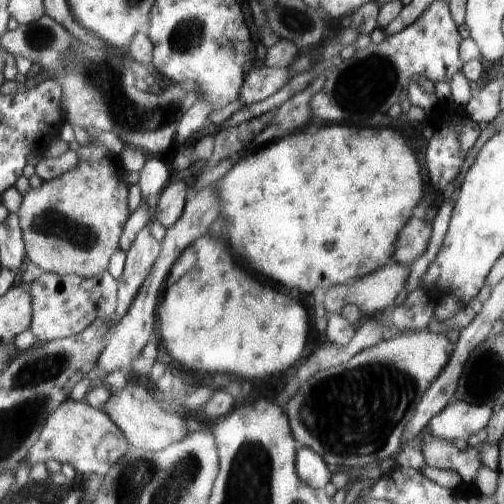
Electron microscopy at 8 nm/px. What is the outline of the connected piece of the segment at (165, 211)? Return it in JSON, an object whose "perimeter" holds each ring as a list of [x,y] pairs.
{"perimeter":[[[175,178],[161,194],[156,209],[156,220],[169,229],[184,216],[188,204],[188,184],[184,180],[179,181]]]}

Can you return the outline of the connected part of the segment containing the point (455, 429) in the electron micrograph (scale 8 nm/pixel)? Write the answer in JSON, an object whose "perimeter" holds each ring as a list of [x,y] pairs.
{"perimeter":[[[452,400],[428,422],[425,435],[451,442],[454,438],[468,441],[472,434],[480,434],[480,430],[486,428],[490,416],[490,404],[472,406],[472,402]]]}

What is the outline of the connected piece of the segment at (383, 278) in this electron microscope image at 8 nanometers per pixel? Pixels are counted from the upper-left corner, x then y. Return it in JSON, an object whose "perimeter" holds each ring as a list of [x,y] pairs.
{"perimeter":[[[392,258],[384,267],[378,268],[377,271],[371,272],[369,275],[362,276],[361,279],[353,279],[351,282],[330,287],[326,290],[324,298],[326,313],[329,315],[339,313],[341,308],[352,303],[356,304],[367,317],[377,317],[387,307],[393,307],[398,294],[406,286],[409,270],[409,268],[402,266],[402,264],[396,264],[396,260]]]}

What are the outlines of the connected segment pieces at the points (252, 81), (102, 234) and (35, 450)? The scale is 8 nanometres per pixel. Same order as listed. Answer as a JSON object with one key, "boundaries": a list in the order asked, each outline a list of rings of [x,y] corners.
{"boundaries":[[[[252,68],[244,86],[241,87],[240,99],[243,105],[249,105],[266,100],[269,96],[276,94],[288,78],[285,68]]],[[[98,144],[82,146],[78,151],[81,153],[80,166],[60,178],[43,181],[40,188],[30,189],[19,216],[27,242],[28,259],[46,272],[91,279],[108,271],[112,257],[121,249],[122,235],[132,216],[128,200],[130,184],[123,178],[128,170],[124,167],[121,155],[115,156],[107,147]]],[[[70,399],[64,408],[60,408],[50,416],[41,439],[32,447],[24,462],[30,462],[32,467],[40,462],[47,464],[52,460],[58,460],[62,464],[70,462],[78,472],[86,476],[92,474],[106,476],[110,468],[130,452],[130,448],[132,446],[126,433],[109,413],[94,408],[86,399],[81,401]]]]}

